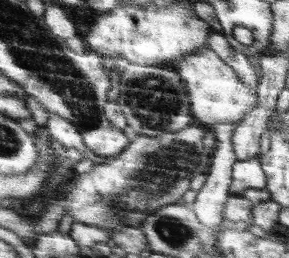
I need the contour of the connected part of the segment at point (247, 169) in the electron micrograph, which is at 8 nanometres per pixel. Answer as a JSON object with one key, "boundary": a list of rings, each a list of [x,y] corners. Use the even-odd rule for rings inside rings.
{"boundary":[[[258,156],[234,162],[229,189],[231,194],[240,196],[244,189],[262,189],[265,185],[266,178]]]}

